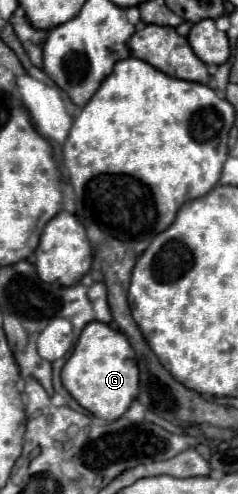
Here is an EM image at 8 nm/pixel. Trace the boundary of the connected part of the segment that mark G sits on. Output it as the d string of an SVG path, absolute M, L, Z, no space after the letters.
M92 321L84 327L72 355L62 369L62 383L86 411L104 421L116 421L138 397L138 373L136 353L128 339L110 325Z

